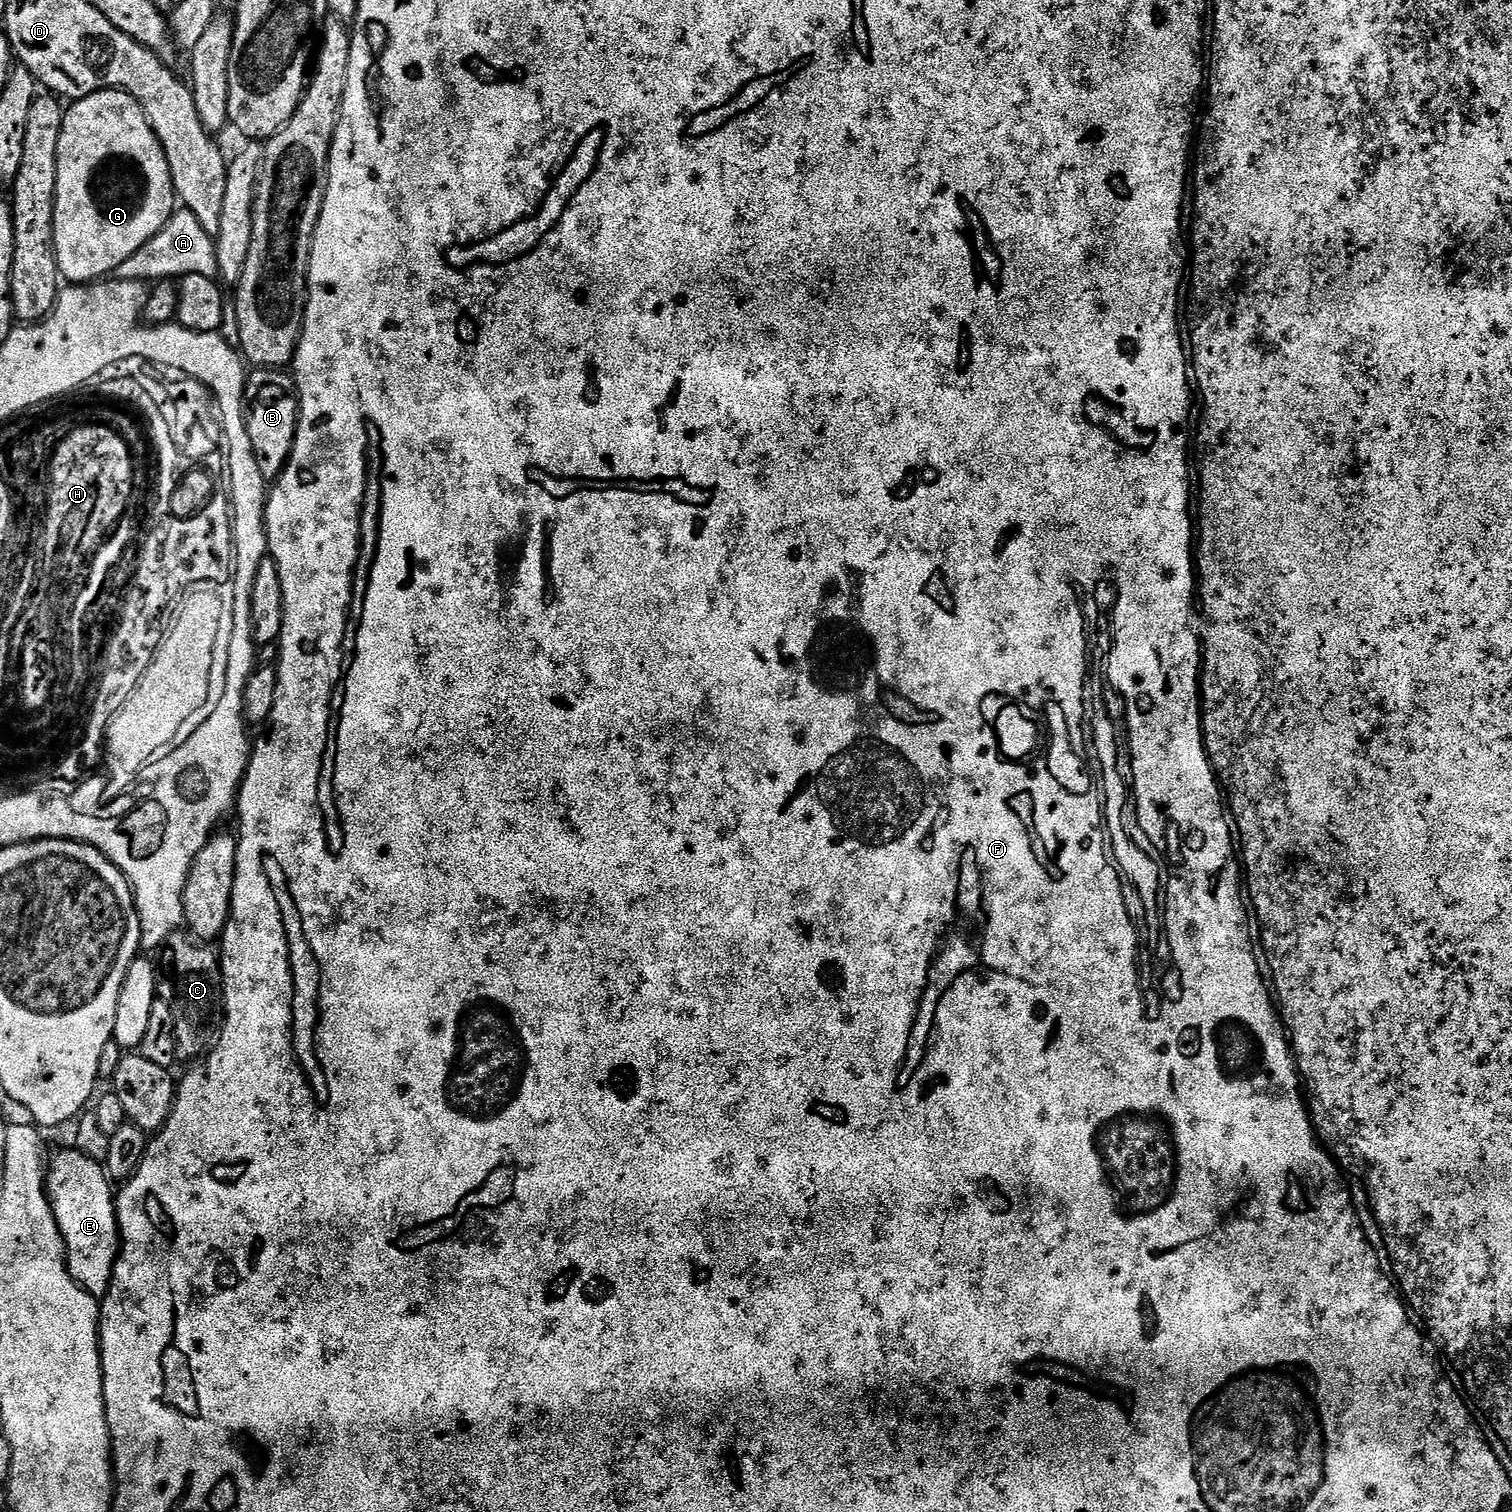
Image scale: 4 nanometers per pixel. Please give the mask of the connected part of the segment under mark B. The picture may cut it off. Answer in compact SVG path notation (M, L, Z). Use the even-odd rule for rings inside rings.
M256 368L247 373L244 384L244 403L248 417L246 430L249 431L258 466L269 482L279 480L284 473L300 425L300 391L296 389L295 379L286 373L279 368Z

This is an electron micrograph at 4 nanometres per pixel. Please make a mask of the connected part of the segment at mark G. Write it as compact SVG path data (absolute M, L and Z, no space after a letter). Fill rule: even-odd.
M107 88L104 92L95 92L86 98L75 101L65 111L62 122L62 138L58 138L58 186L56 187L56 205L54 206L54 222L52 223L52 244L56 247L56 266L60 269L61 277L65 281L76 286L84 286L112 274L120 263L126 262L144 243L154 238L166 226L177 208L176 191L172 185L166 154L142 110L140 101L135 100L128 92Z

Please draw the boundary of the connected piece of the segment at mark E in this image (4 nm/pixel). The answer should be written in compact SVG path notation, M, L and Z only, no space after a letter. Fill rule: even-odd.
M75 1147L49 1159L46 1164L46 1187L48 1201L52 1204L54 1218L60 1227L64 1247L68 1254L68 1269L73 1278L89 1294L103 1298L120 1259L120 1227L116 1221L116 1196L113 1181L103 1163L91 1160Z

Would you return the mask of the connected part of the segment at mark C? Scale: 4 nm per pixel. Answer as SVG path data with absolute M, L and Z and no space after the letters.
M177 930L177 932L169 938L167 944L165 944L162 949L162 955L164 955L164 968L162 964L162 975L159 977L158 984L162 989L163 999L167 1000L174 1010L174 1018L176 1019L176 1025L178 1026L178 1057L181 1061L192 1060L188 1062L196 1062L199 1061L196 1060L199 1056L200 1059L207 1057L208 1053L215 1048L220 1040L220 1031L224 1029L224 971L220 969L220 956L218 955L217 949L215 952L212 948L215 947L213 947L211 943L198 940L191 934L185 934L183 931Z

